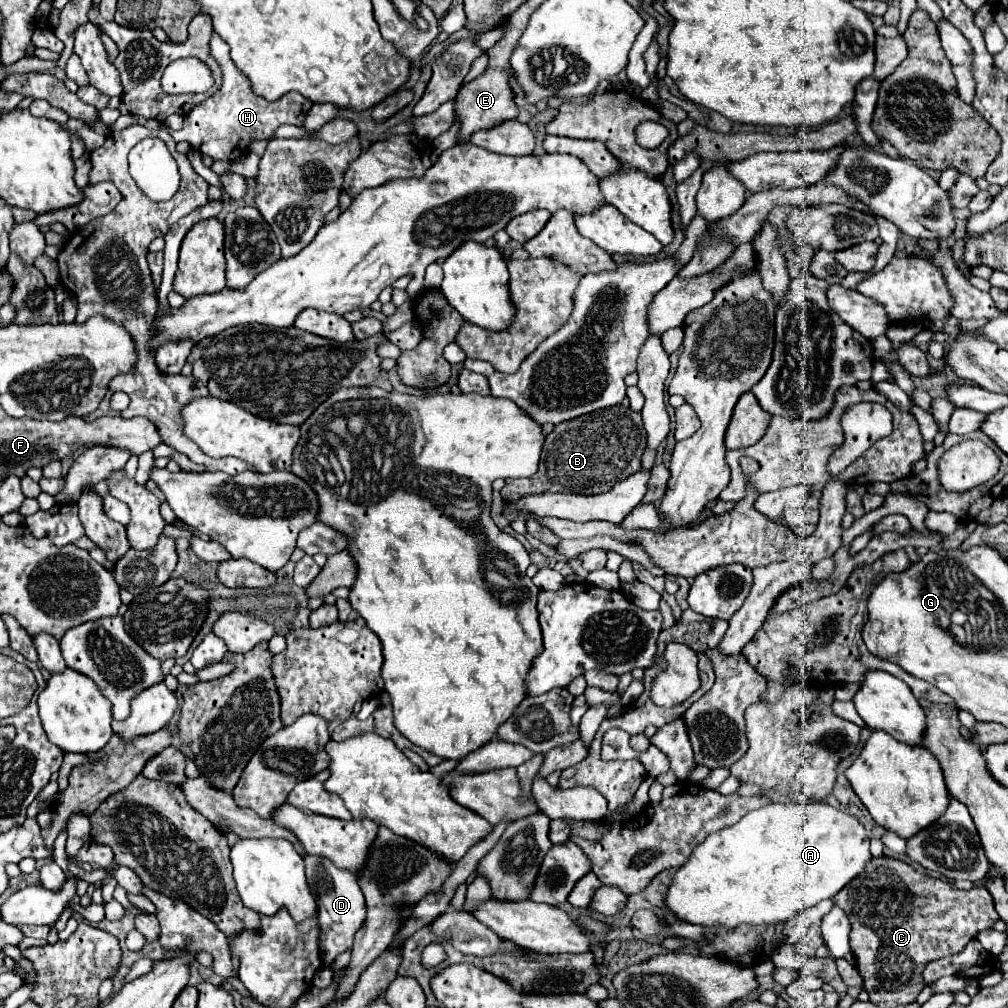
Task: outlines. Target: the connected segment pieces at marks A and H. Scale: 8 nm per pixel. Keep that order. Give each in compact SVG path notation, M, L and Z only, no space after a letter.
M826 803L764 805L744 815L736 825L710 833L676 871L666 893L666 907L680 919L702 927L786 923L822 899L834 897L870 861L870 839L862 823Z
M212 33L210 39L210 55L218 61L220 69L222 69L222 87L210 95L206 101L202 101L200 105L196 105L186 117L184 117L184 127L180 131L172 131L162 123L162 129L166 129L172 139L176 143L186 141L192 145L192 149L214 157L216 161L226 159L238 159L240 155L244 155L250 147L252 141L258 139L268 139L280 125L288 123L288 125L302 125L312 103L306 101L300 93L288 93L286 97L268 103L262 97L254 97L254 93L250 93L250 81L246 81L246 77L236 69L234 61L230 59L230 47L226 45L226 41L220 39L218 33Z

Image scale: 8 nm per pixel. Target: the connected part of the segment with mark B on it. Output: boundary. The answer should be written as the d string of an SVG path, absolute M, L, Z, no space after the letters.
M624 405L564 421L546 437L538 473L530 479L506 479L506 485L500 491L502 499L518 499L544 491L590 495L606 493L614 483L628 479L640 469L640 455L644 447L646 431L642 429L642 417Z

